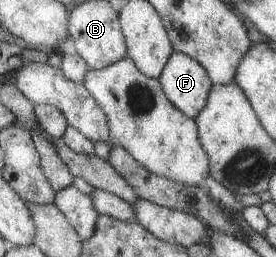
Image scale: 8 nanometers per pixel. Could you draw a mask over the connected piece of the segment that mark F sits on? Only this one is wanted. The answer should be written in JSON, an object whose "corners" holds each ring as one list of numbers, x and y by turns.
{"corners":[[174,52,157,79,172,104,194,118,205,108,213,83,205,68,194,58]]}

